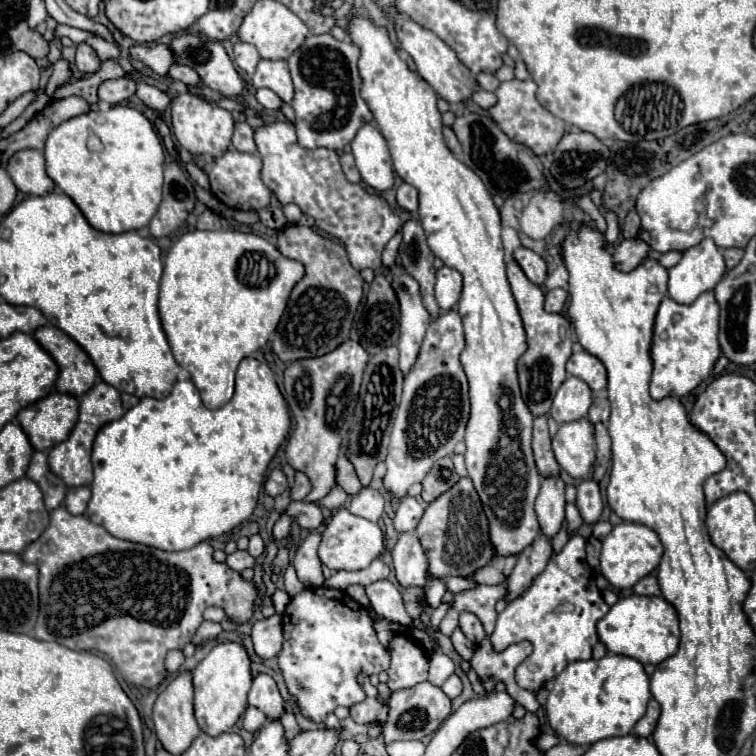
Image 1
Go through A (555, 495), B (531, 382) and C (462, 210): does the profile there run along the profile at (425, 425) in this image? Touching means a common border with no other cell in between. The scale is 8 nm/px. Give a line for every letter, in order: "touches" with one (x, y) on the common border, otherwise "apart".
A: apart
B: apart
C: touches (464, 372)

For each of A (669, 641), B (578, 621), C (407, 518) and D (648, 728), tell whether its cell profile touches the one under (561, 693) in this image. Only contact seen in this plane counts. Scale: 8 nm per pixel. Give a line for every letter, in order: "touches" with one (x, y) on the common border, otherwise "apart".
A: touches (627, 656)
B: touches (568, 664)
C: apart
D: touches (642, 716)

